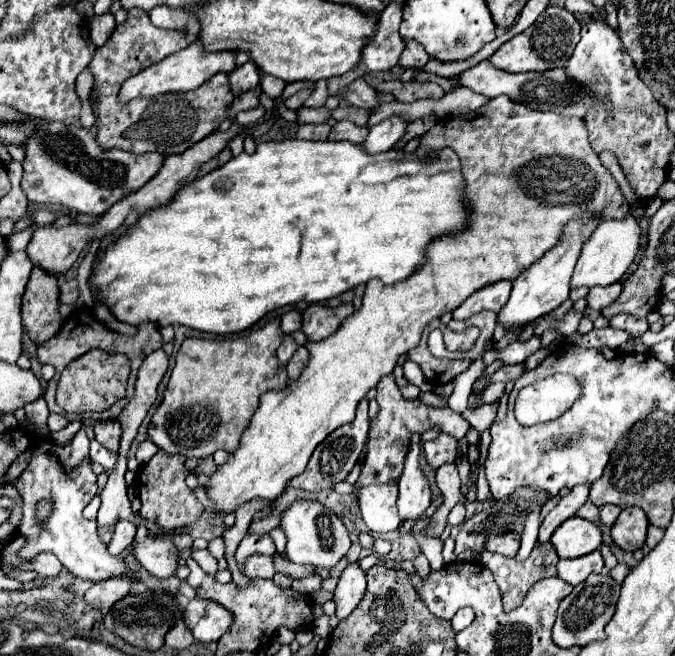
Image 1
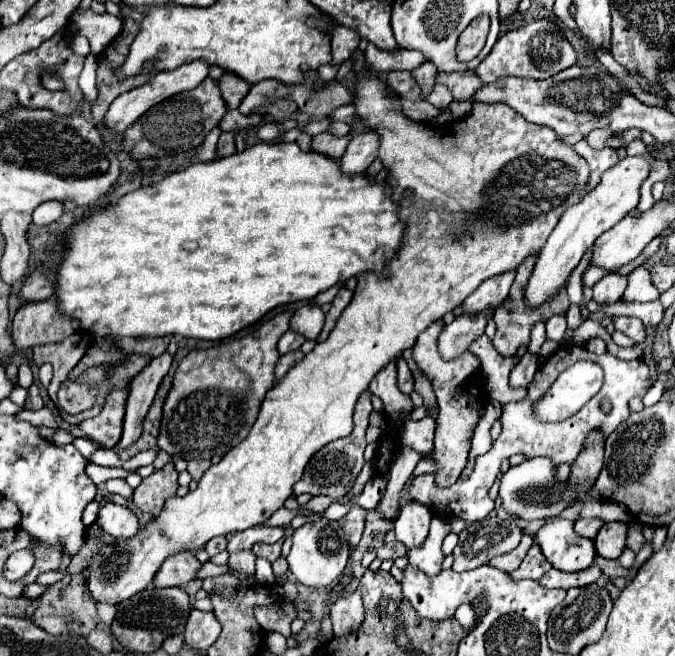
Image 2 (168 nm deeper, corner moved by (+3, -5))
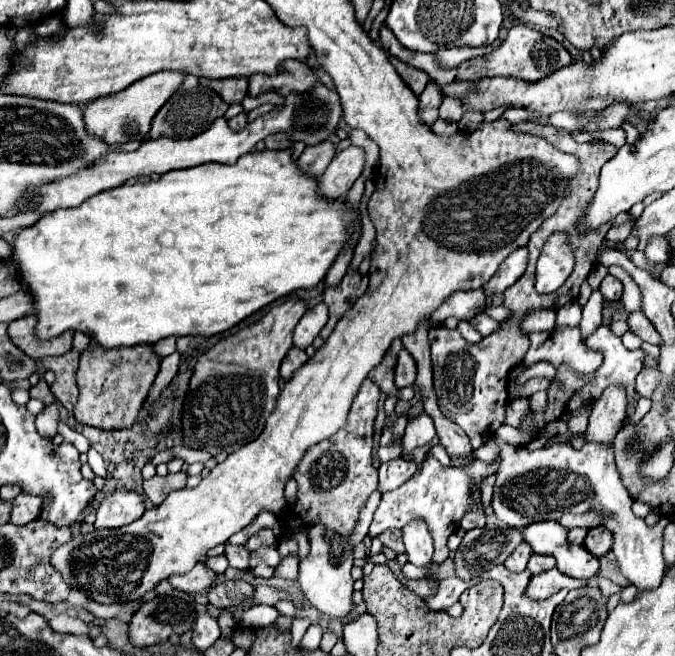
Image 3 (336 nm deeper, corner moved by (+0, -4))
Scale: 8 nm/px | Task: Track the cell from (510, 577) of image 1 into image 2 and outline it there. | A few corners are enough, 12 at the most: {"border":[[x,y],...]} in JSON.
{"border":[[538,545],[530,547],[522,565],[512,571],[514,581],[540,581],[552,565]]}

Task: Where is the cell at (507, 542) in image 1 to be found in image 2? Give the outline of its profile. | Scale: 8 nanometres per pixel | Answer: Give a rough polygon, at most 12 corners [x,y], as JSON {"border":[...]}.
{"border":[[524,535],[514,551],[494,557],[490,565],[510,573],[518,569],[532,537]]}

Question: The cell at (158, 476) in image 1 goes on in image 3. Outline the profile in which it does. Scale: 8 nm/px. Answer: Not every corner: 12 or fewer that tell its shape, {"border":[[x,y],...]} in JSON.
{"border":[[185,472],[143,482],[145,496],[159,506],[169,492],[185,488]]}

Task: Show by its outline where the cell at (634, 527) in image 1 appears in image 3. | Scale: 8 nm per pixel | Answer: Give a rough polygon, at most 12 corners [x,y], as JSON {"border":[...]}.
{"border":[[607,528],[587,532],[583,546],[593,556],[611,550],[613,536]]}

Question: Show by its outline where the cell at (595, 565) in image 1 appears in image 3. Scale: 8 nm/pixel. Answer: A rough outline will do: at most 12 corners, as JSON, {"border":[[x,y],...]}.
{"border":[[557,568],[531,576],[525,594],[545,600],[563,588],[587,586],[587,580],[561,574]]}

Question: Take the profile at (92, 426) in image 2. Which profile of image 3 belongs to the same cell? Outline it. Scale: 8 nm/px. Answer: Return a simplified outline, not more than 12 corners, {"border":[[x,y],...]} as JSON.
{"border":[[153,346],[81,354],[77,422],[131,428],[159,372]]}

